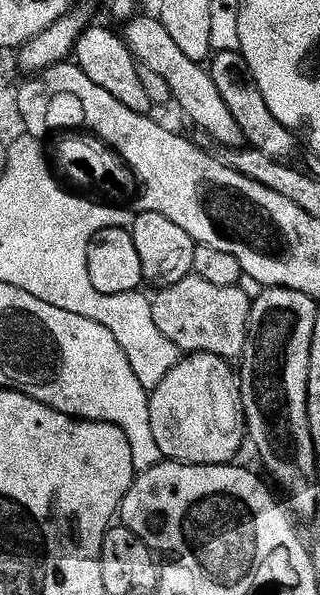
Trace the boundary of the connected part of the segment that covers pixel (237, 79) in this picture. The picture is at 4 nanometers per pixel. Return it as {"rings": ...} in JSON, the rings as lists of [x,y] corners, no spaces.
{"rings":[[[216,50],[208,58],[207,70],[215,87],[218,88],[219,95],[230,106],[231,116],[239,125],[244,140],[252,148],[263,151],[263,155],[272,157],[274,161],[285,161],[297,149],[297,141],[294,130],[288,129],[275,115],[271,115],[271,107],[263,103],[263,95],[259,87],[254,83],[253,76],[249,74],[249,68],[245,62],[245,56],[240,51]]]}

